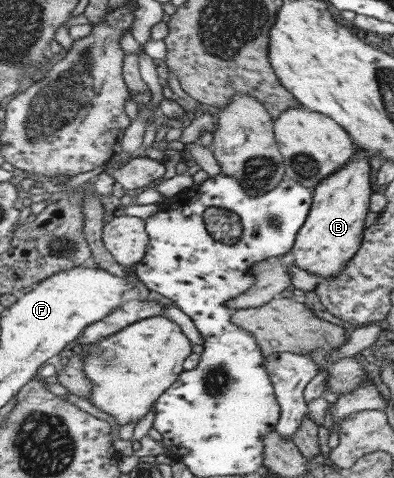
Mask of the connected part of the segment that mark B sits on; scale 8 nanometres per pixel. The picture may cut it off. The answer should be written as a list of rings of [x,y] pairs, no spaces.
[[[355,149],[355,156],[339,170],[322,178],[312,190],[310,209],[301,228],[295,236],[289,257],[293,265],[309,271],[319,280],[339,274],[348,260],[357,252],[368,212],[370,156]]]

